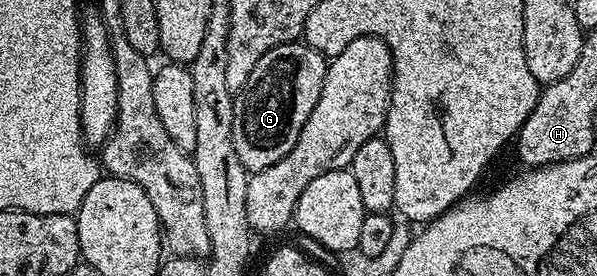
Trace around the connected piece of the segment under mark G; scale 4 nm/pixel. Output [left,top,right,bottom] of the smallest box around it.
[232,40,327,172]

